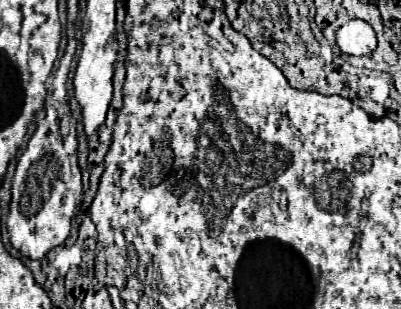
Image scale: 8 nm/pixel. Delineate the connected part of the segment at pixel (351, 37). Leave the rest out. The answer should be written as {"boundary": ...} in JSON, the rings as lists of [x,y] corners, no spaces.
{"boundary":[[[352,19],[338,29],[336,45],[346,55],[368,55],[376,49],[376,33],[366,21]]]}

